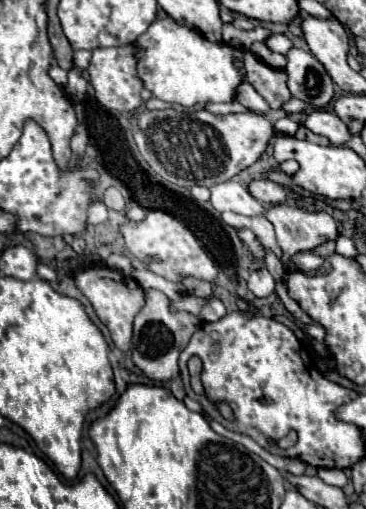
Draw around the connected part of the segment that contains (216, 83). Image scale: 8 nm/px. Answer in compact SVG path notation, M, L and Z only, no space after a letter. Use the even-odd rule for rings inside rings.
M170 17L156 19L132 47L138 59L136 71L144 87L158 99L192 107L196 103L232 101L236 87L246 79L244 51L228 43L214 43L200 33L174 23ZM240 63L240 67L236 67Z

